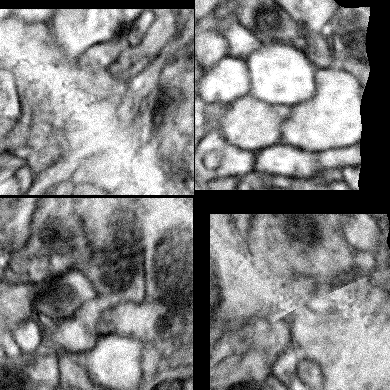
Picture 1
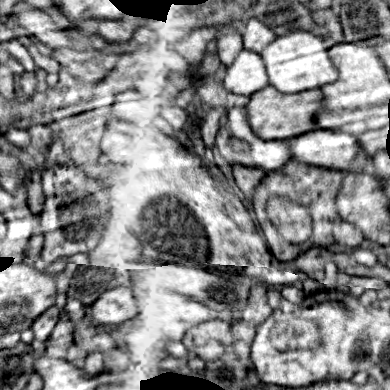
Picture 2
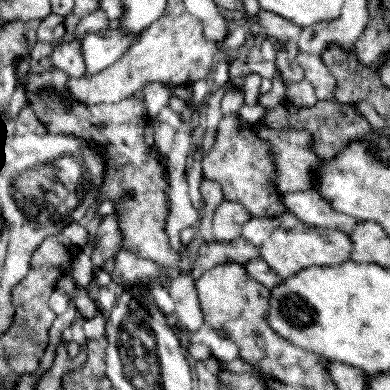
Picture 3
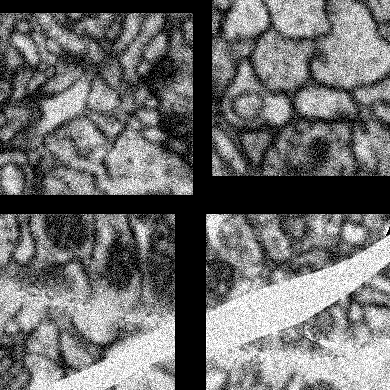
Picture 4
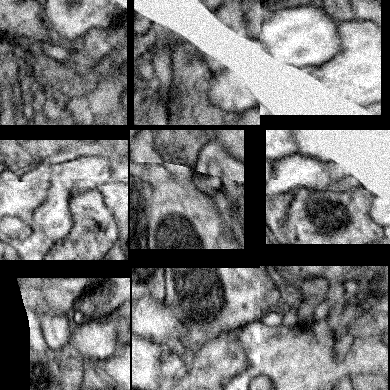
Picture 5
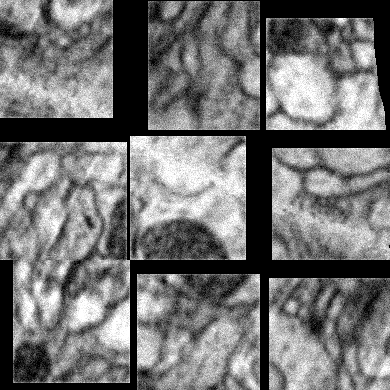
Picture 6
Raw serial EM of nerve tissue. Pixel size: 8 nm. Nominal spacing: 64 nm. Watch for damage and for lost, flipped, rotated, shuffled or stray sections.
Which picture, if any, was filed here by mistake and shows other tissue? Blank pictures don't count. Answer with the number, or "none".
3

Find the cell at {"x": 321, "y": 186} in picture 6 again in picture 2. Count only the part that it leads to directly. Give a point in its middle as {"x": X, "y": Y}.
{"x": 342, "y": 150}

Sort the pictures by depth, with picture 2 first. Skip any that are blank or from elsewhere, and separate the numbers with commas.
2, 4, 1, 5, 6

